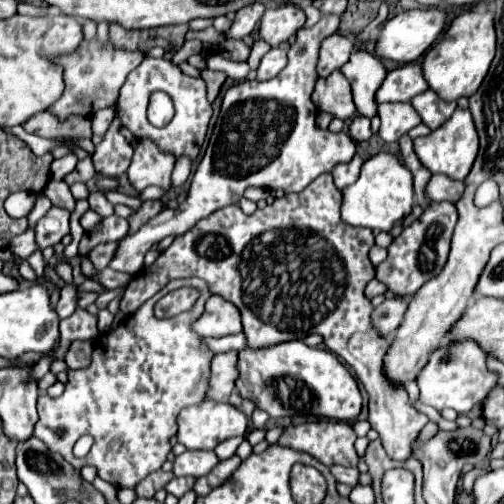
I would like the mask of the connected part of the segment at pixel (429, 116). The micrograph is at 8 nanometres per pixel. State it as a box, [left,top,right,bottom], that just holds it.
[411,90,457,130]

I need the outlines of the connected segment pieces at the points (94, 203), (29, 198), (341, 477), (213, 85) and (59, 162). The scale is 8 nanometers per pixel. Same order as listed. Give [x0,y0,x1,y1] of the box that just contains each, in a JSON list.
[[89,192,113,216],[5,191,35,218],[331,466,359,486],[201,68,225,102],[51,154,77,180]]

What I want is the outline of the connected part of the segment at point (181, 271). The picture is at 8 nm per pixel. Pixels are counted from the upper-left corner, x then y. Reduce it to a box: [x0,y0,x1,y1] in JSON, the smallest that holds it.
[121,174,429,462]

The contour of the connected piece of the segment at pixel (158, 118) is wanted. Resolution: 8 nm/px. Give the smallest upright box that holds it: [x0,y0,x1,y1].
[147,92,175,126]

